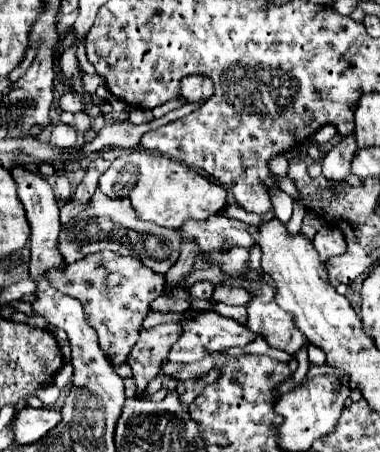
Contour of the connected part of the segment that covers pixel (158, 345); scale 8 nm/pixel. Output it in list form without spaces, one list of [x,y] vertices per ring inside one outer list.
[[[163,323],[151,329],[141,331],[137,345],[133,347],[127,363],[133,369],[137,393],[147,393],[147,385],[153,377],[157,377],[159,357],[169,353],[169,347],[179,339],[177,323]]]

